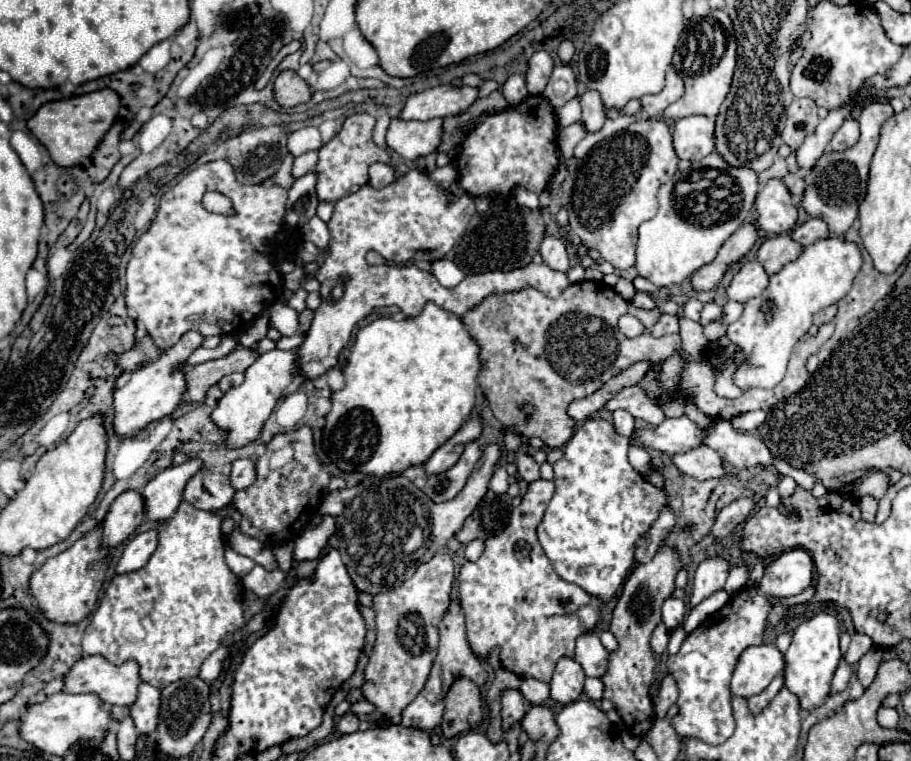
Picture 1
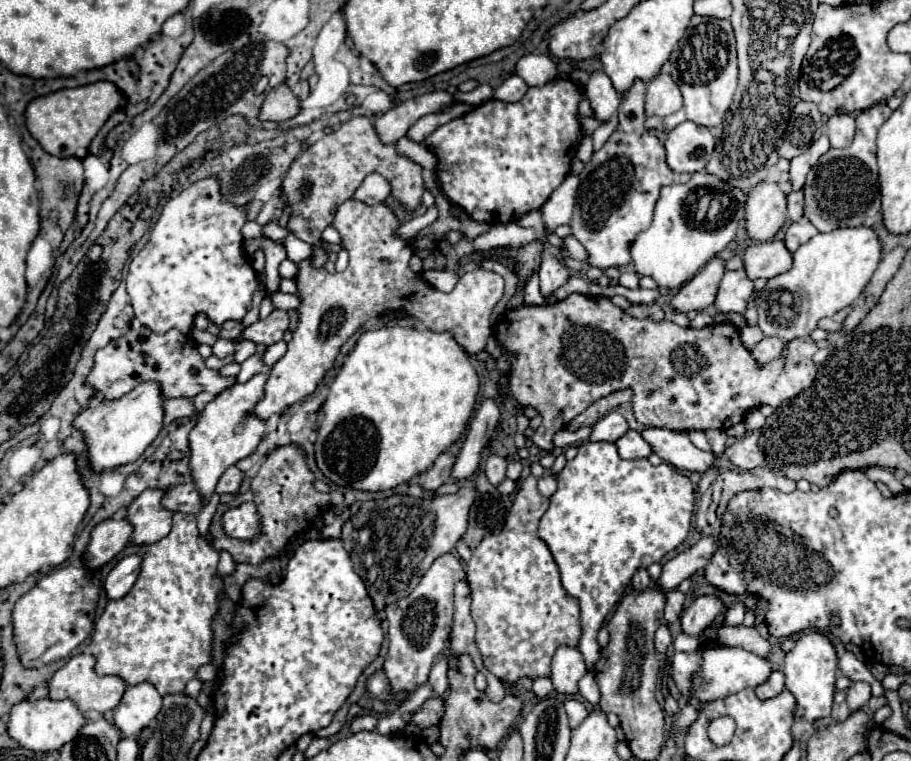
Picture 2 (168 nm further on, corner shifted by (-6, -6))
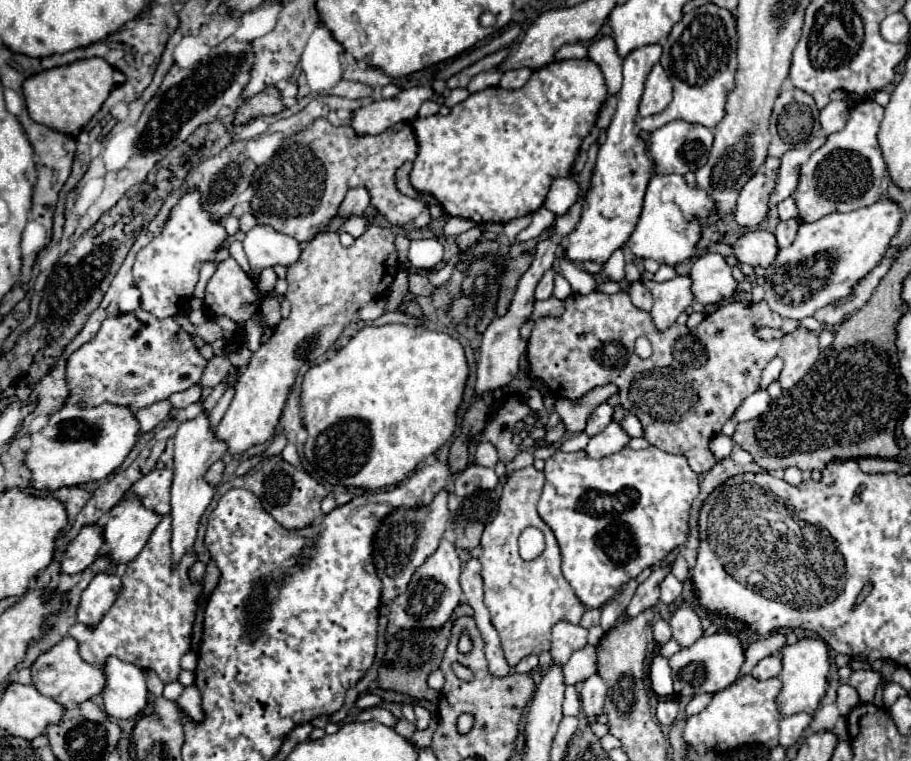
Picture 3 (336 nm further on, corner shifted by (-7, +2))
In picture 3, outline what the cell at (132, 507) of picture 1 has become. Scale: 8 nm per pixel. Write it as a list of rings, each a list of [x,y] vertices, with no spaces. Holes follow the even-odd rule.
[[[85,526],[85,530],[81,530],[77,534],[77,538],[71,540],[69,546],[65,548],[65,552],[61,554],[61,572],[63,574],[83,572],[97,558],[101,544],[103,544],[101,542],[101,528],[99,526]]]

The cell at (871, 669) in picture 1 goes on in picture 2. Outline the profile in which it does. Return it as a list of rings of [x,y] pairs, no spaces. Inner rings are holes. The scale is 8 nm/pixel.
[[[854,682],[848,688],[848,706],[850,706],[850,710],[858,710],[858,708],[866,706],[870,698],[872,698],[872,690],[870,690],[868,682]]]

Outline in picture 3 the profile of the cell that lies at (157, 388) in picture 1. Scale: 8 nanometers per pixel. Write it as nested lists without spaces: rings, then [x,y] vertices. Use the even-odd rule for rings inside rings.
[[[69,404],[47,418],[41,430],[31,432],[31,446],[25,450],[25,466],[31,472],[35,492],[55,492],[65,486],[83,486],[115,472],[127,458],[139,436],[139,424],[131,410],[101,404],[83,408]]]

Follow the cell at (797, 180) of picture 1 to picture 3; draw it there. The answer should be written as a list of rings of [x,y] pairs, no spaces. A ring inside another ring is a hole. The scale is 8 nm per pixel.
[[[793,198],[783,200],[783,202],[777,206],[777,212],[779,212],[779,218],[781,218],[781,220],[791,220],[791,218],[797,218],[797,206],[795,206]]]

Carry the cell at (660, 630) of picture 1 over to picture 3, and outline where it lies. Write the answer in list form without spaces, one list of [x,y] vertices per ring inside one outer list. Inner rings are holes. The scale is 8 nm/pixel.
[[[657,620],[653,624],[653,636],[655,636],[655,642],[657,644],[665,644],[667,640],[671,640],[671,630],[669,630],[669,624],[665,620]]]

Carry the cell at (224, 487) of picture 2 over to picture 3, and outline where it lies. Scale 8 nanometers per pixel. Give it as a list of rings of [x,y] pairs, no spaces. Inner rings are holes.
[[[217,460],[215,464],[211,464],[211,466],[207,468],[207,472],[205,472],[205,480],[207,480],[211,486],[217,486],[217,484],[221,482],[221,474],[223,474],[223,468],[225,468],[223,460]]]

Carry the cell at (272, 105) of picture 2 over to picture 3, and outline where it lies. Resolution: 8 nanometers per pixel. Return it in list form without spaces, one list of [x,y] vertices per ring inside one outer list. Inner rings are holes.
[[[271,86],[269,90],[263,90],[261,94],[249,98],[243,102],[243,106],[237,110],[233,124],[247,124],[249,120],[257,118],[257,116],[267,116],[267,114],[279,114],[283,110],[281,104],[281,94],[275,86]]]

